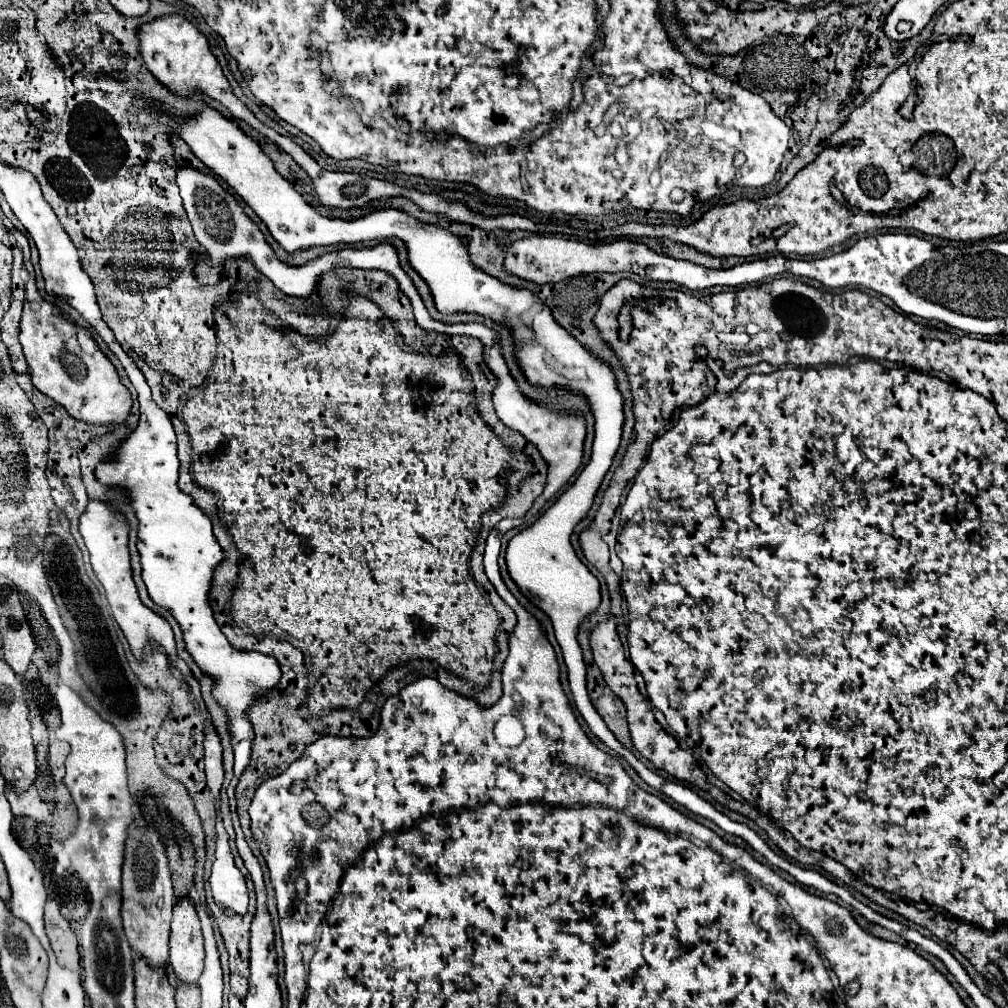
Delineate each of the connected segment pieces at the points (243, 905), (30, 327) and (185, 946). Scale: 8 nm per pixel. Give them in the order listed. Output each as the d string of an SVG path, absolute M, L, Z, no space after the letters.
M228 838L226 840L226 848L216 848L216 860L212 864L212 876L210 876L210 886L214 892L214 898L218 904L234 910L236 914L244 914L248 908L248 888L246 888L246 880L242 876L242 872L234 866L234 858L232 852L228 848Z
M34 280L26 284L20 320L20 344L28 362L32 384L56 404L66 408L72 418L98 426L122 424L128 418L132 398L122 384L114 364L100 350L96 350L94 354L78 356L78 348L74 348L74 344L78 344L76 326L64 320L58 314L56 306L52 306L38 294Z
M190 896L178 898L174 904L168 960L178 980L188 984L198 982L204 962L204 944L202 944L200 920Z

